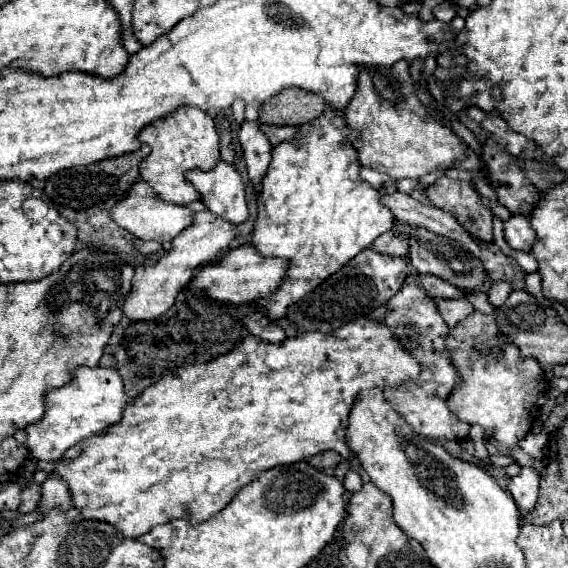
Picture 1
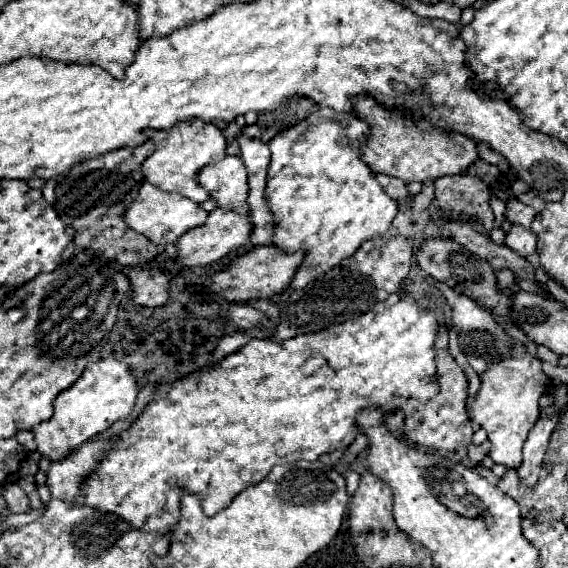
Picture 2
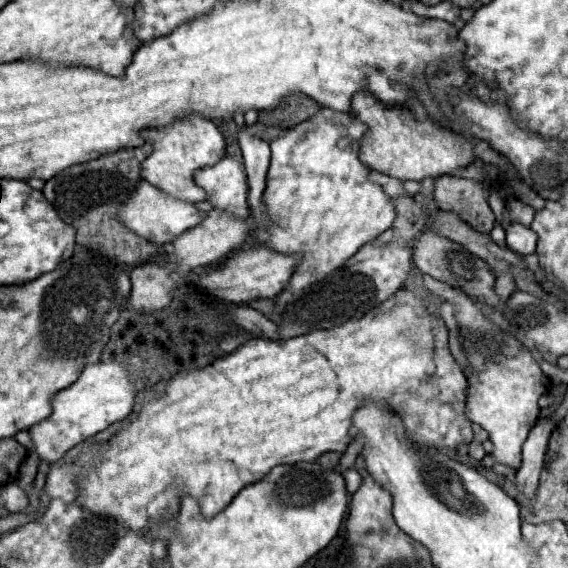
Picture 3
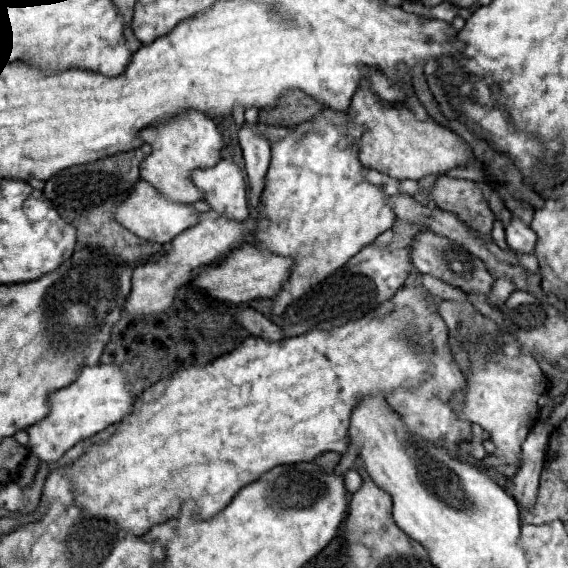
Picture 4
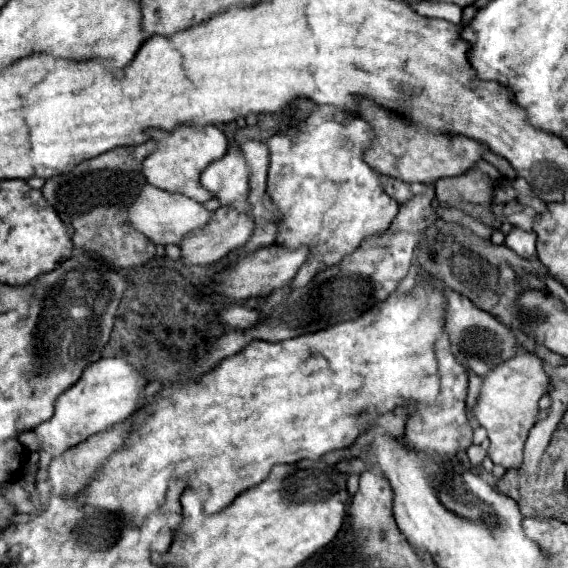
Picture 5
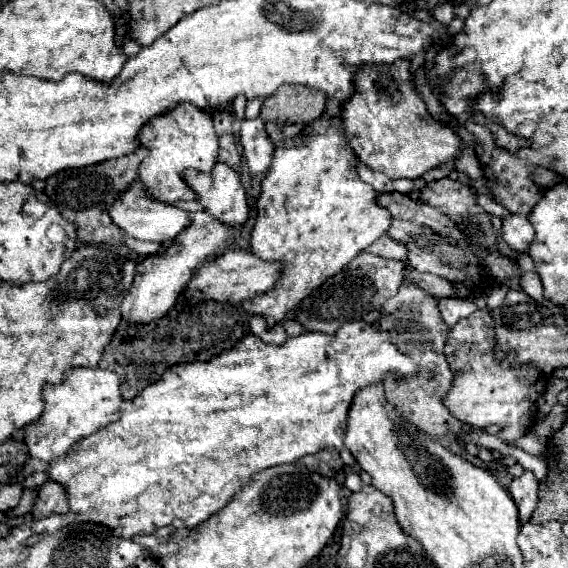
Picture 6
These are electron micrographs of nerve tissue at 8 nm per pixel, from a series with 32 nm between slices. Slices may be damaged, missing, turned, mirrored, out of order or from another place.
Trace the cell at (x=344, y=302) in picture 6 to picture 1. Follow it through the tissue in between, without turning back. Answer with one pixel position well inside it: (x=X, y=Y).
(x=372, y=278)

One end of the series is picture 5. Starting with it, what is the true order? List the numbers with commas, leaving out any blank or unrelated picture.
5, 2, 3, 4, 1, 6

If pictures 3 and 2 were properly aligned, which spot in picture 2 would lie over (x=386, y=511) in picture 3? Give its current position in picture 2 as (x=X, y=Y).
(x=386, y=511)

